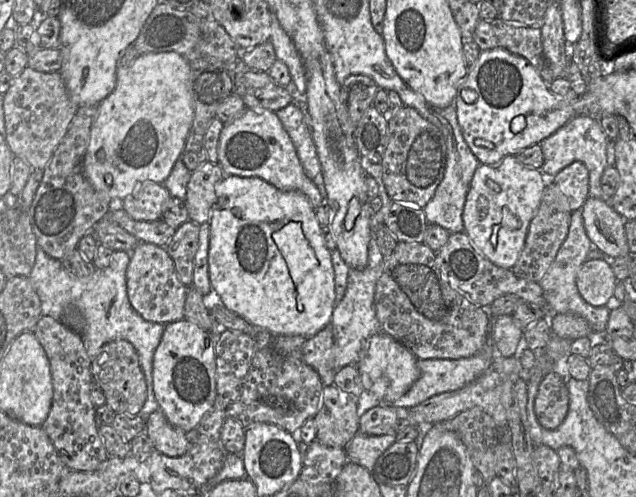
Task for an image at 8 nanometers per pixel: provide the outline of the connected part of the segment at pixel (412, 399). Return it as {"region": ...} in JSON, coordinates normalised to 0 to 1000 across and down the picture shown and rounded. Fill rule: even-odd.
{"region":[[[770,638],[770,668],[758,702],[747,714],[722,722],[657,722],[659,761],[646,781],[627,803],[616,811],[619,819],[646,821],[684,795],[722,785],[753,761],[770,736],[774,722],[788,714],[780,700],[774,674],[775,638]]]}

